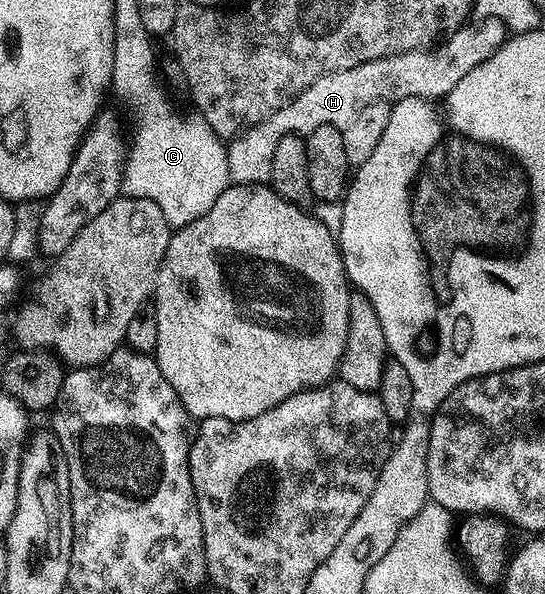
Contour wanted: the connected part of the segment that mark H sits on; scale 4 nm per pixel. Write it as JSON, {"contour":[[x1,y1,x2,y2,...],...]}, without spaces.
{"contour":[[479,17,474,21,468,21,451,32,434,49,365,61,348,71,329,73,313,81,313,85,306,87,290,103,246,128,226,144,231,183,266,184,271,178,273,149,277,149,277,141,281,141,281,137,286,135,294,133,306,136,307,132,321,125,333,125,342,129,370,103,398,101,409,97,442,100,451,92,453,85,457,85,457,81,461,81,465,73,469,73,469,69,477,69,477,65,481,65,481,61,485,61,508,38,506,25,497,17]]}

